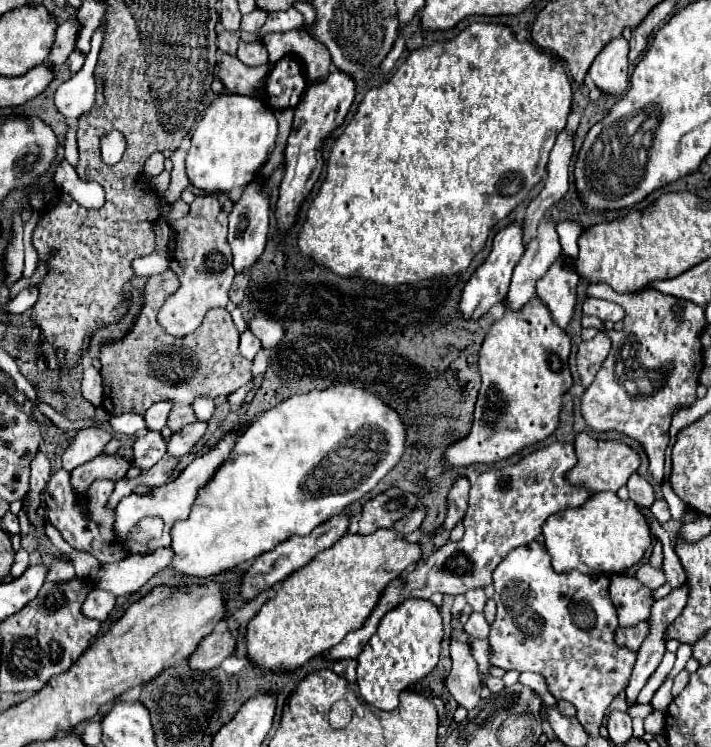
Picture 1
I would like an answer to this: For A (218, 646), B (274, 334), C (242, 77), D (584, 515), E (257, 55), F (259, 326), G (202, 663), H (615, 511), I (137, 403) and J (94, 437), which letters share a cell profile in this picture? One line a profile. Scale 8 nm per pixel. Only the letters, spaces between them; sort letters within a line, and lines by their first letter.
A G
B F
C
D H
E
I
J

